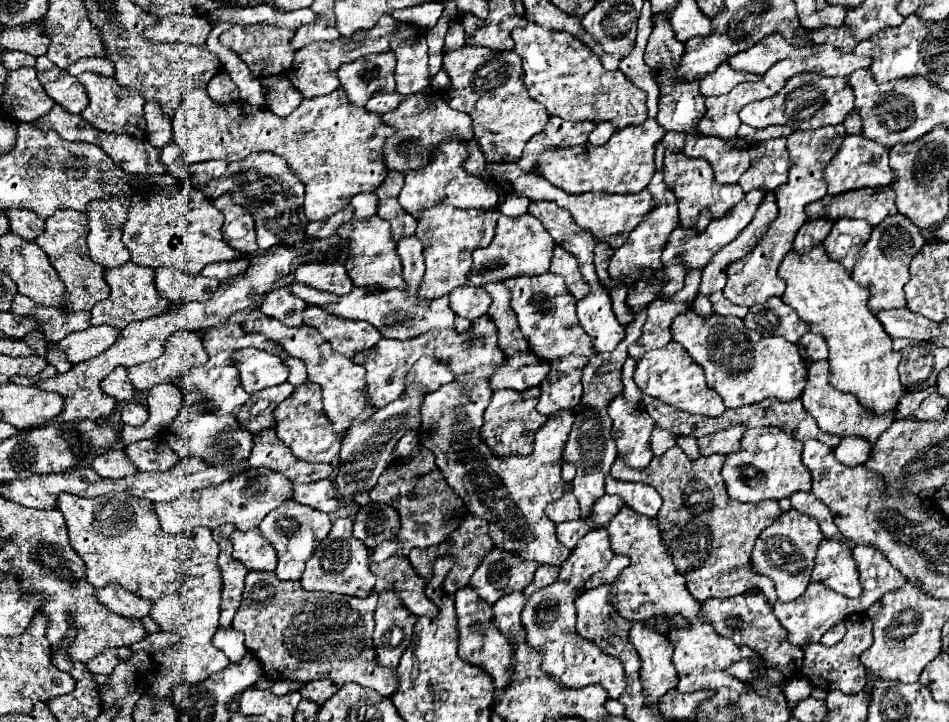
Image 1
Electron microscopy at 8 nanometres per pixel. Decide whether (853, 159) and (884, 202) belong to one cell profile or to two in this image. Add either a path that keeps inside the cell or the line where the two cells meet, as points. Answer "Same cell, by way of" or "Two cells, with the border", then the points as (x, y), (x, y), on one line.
Two cells, with the border (827, 194), (837, 195), (846, 191), (858, 190), (861, 188), (884, 188), (891, 186)

